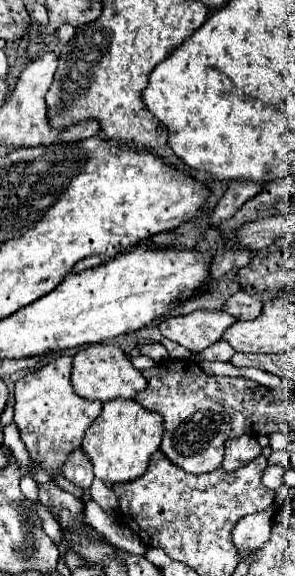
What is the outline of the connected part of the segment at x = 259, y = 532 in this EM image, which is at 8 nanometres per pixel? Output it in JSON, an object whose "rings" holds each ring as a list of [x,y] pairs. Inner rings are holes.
{"rings":[[[270,507],[264,513],[246,515],[236,523],[232,531],[232,543],[238,547],[240,557],[244,557],[250,549],[260,549],[270,539],[272,515],[274,515],[274,509]],[[268,515],[270,515],[270,521],[268,521]]]}

